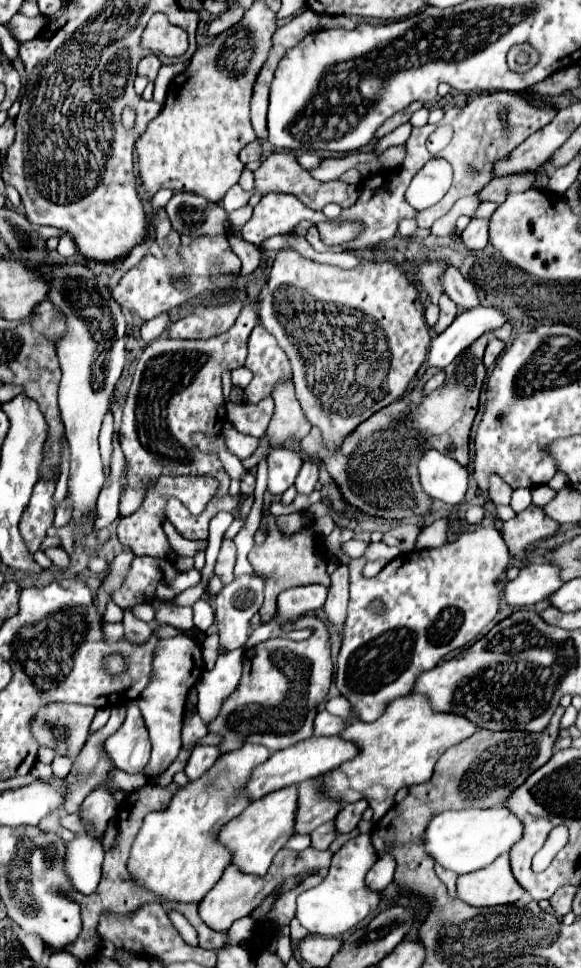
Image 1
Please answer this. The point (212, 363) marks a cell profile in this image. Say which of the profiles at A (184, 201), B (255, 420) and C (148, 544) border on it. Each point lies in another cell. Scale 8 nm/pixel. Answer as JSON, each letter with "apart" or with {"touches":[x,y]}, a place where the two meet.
{"A":"apart","B":{"touches":[226,413]},"C":{"touches":[192,475]}}

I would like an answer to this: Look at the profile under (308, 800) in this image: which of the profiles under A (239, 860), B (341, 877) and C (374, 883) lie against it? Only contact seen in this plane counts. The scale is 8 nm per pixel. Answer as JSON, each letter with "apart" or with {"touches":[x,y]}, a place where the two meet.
{"A":{"touches":[295,810]},"B":"apart","C":"apart"}

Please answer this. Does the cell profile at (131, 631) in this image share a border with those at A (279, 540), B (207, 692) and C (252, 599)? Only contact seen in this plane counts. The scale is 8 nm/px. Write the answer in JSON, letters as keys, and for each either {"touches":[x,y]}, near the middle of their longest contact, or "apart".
{"A":"apart","B":"apart","C":"apart"}

